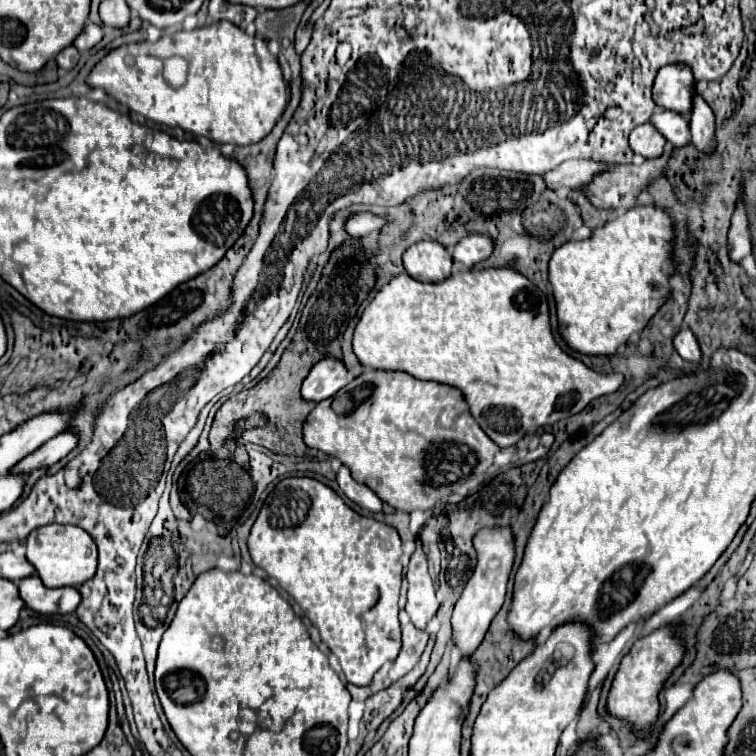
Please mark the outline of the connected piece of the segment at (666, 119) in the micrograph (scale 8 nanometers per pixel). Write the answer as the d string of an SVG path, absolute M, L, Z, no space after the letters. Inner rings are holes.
M656 109L650 117L650 123L654 123L654 127L664 135L664 139L668 143L672 143L674 147L678 145L686 145L690 141L690 133L686 127L686 119L680 117L674 111L666 111L666 109Z

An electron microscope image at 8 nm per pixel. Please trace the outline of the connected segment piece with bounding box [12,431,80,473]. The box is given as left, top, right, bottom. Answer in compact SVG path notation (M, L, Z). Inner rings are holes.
M64 431L62 435L56 435L54 439L46 441L42 447L38 447L38 451L34 451L34 455L28 455L26 459L22 459L12 471L14 473L30 473L34 469L40 469L40 467L48 467L56 461L60 461L62 457L66 457L80 441L80 435L78 433L72 433L72 431Z

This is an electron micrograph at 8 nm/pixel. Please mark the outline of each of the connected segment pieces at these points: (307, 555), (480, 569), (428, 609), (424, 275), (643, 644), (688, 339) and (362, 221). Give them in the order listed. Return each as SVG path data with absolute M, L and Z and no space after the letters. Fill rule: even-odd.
M290 477L290 479L282 479L274 491L268 495L268 499L264 501L264 507L250 531L250 537L248 537L248 549L250 549L250 555L252 555L252 561L256 563L256 567L264 569L268 573L268 577L274 577L280 587L284 591L288 591L294 601L302 607L304 615L312 621L312 625L320 631L320 637L322 641L330 647L330 651L338 657L340 665L342 665L342 671L344 671L344 677L348 683L352 685L368 685L372 683L372 677L374 673L386 663L386 661L394 661L400 653L400 647L402 647L402 639L400 639L400 621L398 618L400 608L398 601L400 597L400 588L402 582L402 565L400 565L400 555L402 555L402 543L400 543L400 537L396 533L394 527L390 525L384 525L384 523L378 523L374 519L366 519L366 517L360 517L356 511L352 511L340 495L336 495L330 487L326 487L324 483L316 481L316 479L308 479L308 477Z
M512 525L484 527L474 535L472 543L476 549L478 563L476 563L476 569L474 569L470 581L466 583L466 587L462 591L462 597L458 599L458 603L454 607L454 615L452 615L456 643L462 651L462 655L472 655L476 651L476 647L484 639L492 619L496 617L496 613L504 605L506 587L510 581L510 573L512 573L514 557L516 557L516 537L512 531Z
M416 541L416 551L408 565L408 601L406 613L418 629L424 629L426 623L434 617L438 609L438 599L434 595L434 583L428 573L426 555L422 551L422 543Z
M418 241L404 253L404 269L416 281L438 283L452 273L452 257L436 241Z
M662 625L660 629L636 641L632 651L622 659L620 669L614 677L608 695L608 711L620 719L632 721L638 733L646 733L654 725L658 715L658 693L662 689L662 683L666 681L670 671L680 663L682 655L684 655L682 643L672 637L668 625Z
M680 329L674 335L674 349L686 361L700 363L700 359L702 359L700 349L696 349L696 337L694 337L694 333L690 329Z
M356 213L346 221L346 231L352 237L374 236L379 235L382 228L386 225L386 220L372 215L372 213Z

